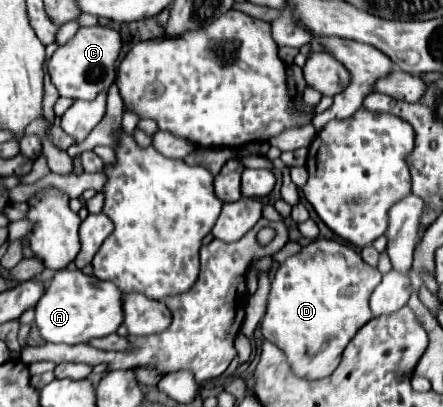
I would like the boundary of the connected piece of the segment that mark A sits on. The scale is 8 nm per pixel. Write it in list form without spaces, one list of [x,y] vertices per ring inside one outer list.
[[[59,270],[35,308],[35,324],[45,342],[81,344],[117,332],[123,324],[121,290],[113,282],[103,282],[79,270]]]

